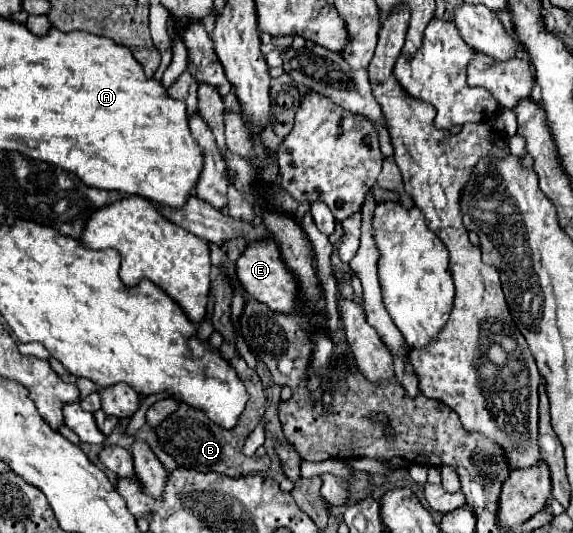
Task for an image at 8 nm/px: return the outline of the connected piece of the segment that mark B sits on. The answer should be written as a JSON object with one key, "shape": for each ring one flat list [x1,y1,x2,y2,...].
{"shape":[[240,356,232,358,230,366,238,372,238,376,242,378,242,382,244,382,244,386,250,394,248,404,246,404,244,412,240,414,240,424,236,424,232,430,224,430,222,426,212,422,202,410,196,410,196,408,182,402,174,414,170,414,164,422,160,422,154,428,160,448,166,454,170,454,178,462,180,468,198,470,198,472,218,472,218,474,232,476,232,478,238,478,242,474,246,476,246,474,252,474,252,472,266,472,270,468,270,458,268,456,258,458,258,456,246,456,242,452,246,436,262,422,262,416,264,416,266,400,264,400,262,382,260,382,258,374,254,370,250,370]]}

